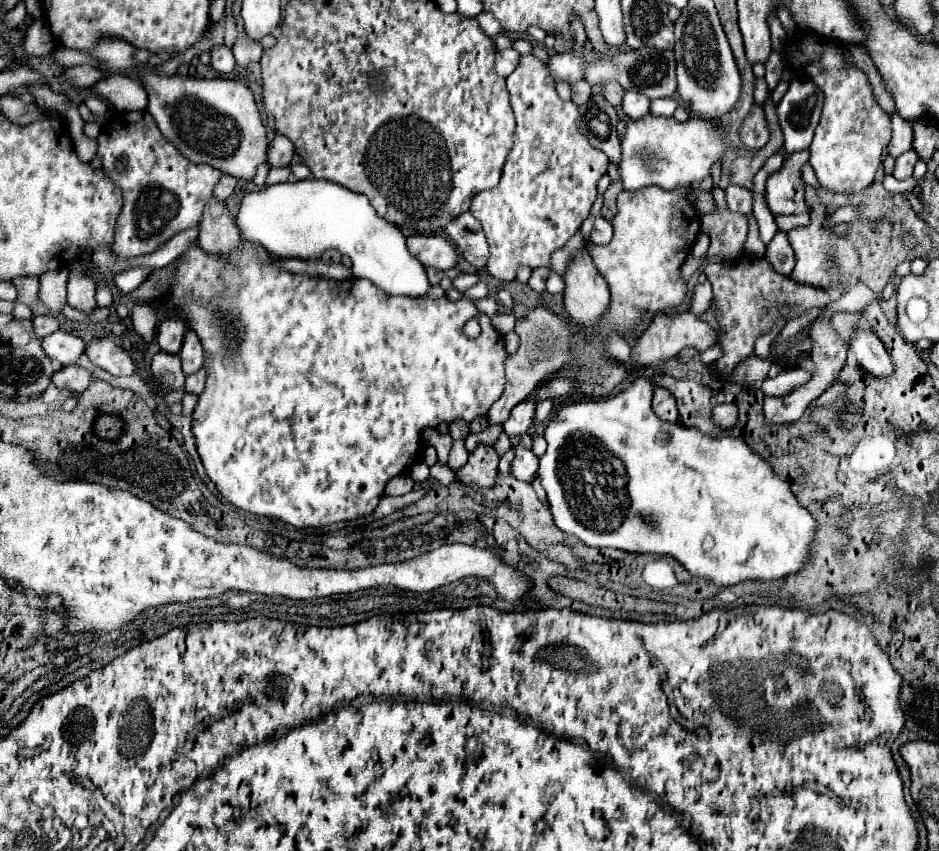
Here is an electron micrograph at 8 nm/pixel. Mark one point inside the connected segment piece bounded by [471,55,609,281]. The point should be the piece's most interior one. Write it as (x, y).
(548, 184)

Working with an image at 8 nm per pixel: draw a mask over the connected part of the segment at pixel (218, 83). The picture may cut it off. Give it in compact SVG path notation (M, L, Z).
M101 39L89 53L101 59L101 69L141 69L141 83L149 91L147 111L157 121L161 133L177 145L177 149L193 163L207 163L219 171L237 177L253 179L259 165L267 165L267 127L263 125L253 91L229 79L195 79L183 75L157 75L147 71L133 59L135 49L121 39Z

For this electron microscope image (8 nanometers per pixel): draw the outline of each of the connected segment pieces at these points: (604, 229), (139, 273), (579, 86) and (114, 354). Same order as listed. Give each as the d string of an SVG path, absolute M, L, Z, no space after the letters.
M597 217L589 239L591 239L591 243L595 243L595 245L605 245L605 243L609 243L609 239L613 239L611 221L607 221L605 217Z
M133 267L133 269L127 269L127 271L117 273L115 285L121 289L121 293L127 295L133 289L137 289L149 275L151 275L151 269L149 267Z
M581 79L581 81L573 83L571 91L573 91L573 93L571 93L571 97L573 97L573 101L575 101L577 105L585 103L585 101L591 97L591 85L589 85L585 79Z
M107 337L91 339L85 353L89 355L89 359L95 365L99 365L101 369L109 371L115 377L117 375L131 375L133 369L135 369L127 351L119 343L115 343L113 339L107 339Z

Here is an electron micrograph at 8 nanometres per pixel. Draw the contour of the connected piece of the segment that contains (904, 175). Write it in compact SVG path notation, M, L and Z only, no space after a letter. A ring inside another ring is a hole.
M905 151L905 153L901 153L899 157L897 157L897 163L895 163L895 171L893 171L893 175L899 179L899 181L903 181L903 179L909 179L911 175L913 175L913 167L915 167L915 163L917 163L917 153L915 151Z

